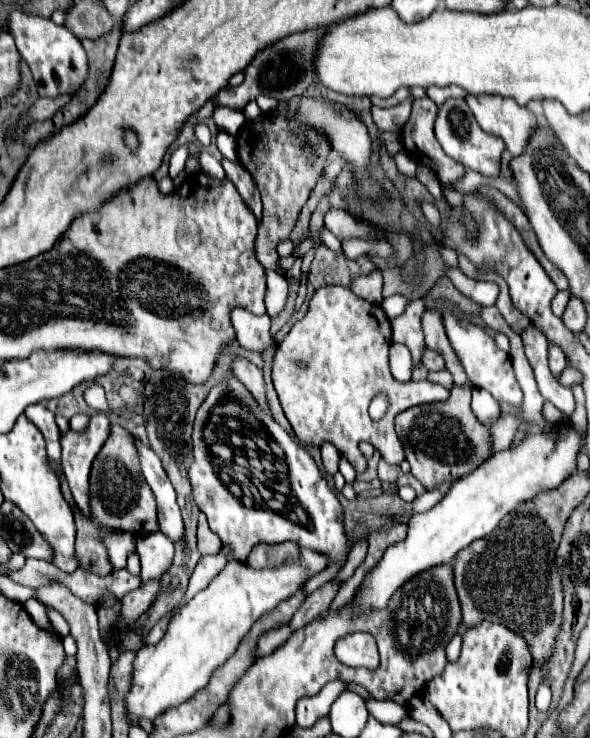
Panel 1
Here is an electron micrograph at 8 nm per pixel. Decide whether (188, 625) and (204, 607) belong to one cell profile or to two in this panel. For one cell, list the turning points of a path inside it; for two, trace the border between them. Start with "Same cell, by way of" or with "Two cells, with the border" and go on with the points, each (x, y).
Same cell, by way of (190, 625)

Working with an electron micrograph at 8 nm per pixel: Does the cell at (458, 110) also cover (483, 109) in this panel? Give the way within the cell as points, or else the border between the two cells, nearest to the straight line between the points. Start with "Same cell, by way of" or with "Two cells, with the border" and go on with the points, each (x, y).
Two cells, with the border (465, 98), (480, 128), (490, 134), (499, 136), (506, 143), (506, 149)

